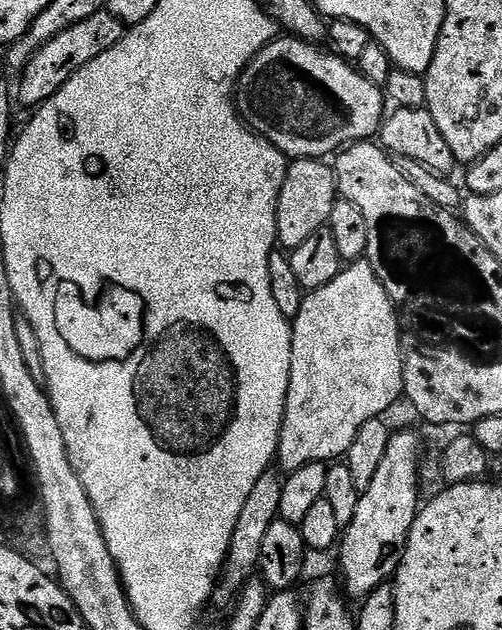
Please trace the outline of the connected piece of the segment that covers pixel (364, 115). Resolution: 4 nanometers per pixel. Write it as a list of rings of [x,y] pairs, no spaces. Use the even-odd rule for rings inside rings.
[[[292,34],[282,35],[271,41],[237,79],[235,107],[238,116],[258,136],[270,140],[287,158],[316,160],[332,157],[338,150],[358,140],[370,139],[380,129],[387,112],[387,101],[378,85],[371,83],[350,61],[322,48]]]

